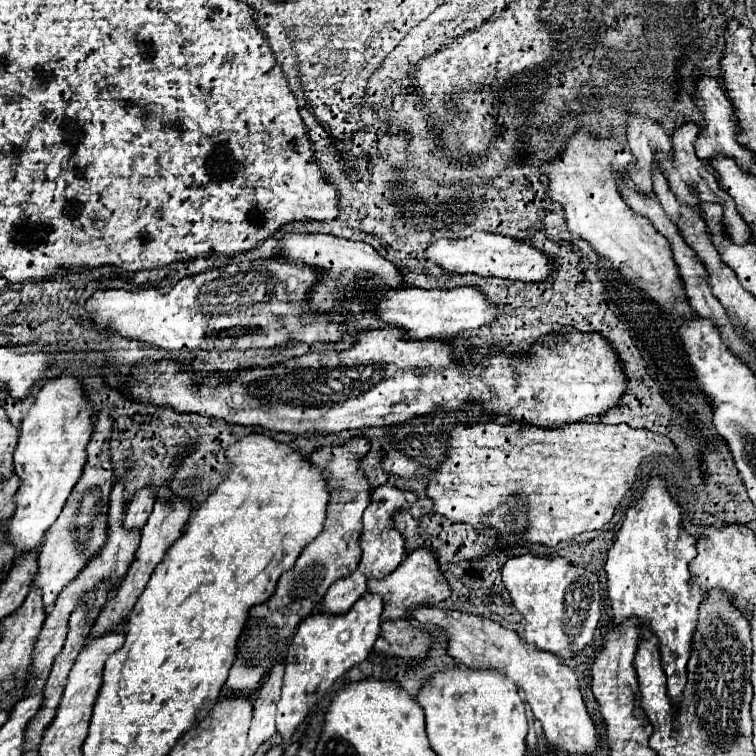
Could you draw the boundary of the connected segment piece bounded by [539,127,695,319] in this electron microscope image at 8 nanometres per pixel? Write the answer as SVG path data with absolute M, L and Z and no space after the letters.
M581 127L567 139L567 147L561 155L545 161L539 171L549 179L547 195L563 205L565 223L573 235L583 237L599 255L607 257L623 277L647 291L671 315L689 319L695 313L685 297L669 241L665 241L645 217L633 213L619 191L615 175L625 175L625 167L631 163L633 155L621 143L595 137L587 127Z

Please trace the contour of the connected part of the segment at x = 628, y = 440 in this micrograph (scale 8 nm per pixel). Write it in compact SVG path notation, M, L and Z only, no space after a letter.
M477 423L467 427L455 427L449 433L449 457L431 475L427 495L429 499L433 499L437 513L455 523L471 523L477 531L483 531L487 535L497 535L497 531L489 529L483 523L483 517L487 517L487 513L495 507L505 505L511 495L519 495L519 499L527 499L525 505L529 509L529 531L523 535L523 539L555 547L561 541L567 541L585 531L601 529L605 523L609 523L617 505L633 483L637 467L645 457L651 457L655 453L671 455L673 459L677 459L675 445L669 441L669 437L653 431L633 429L625 423L573 423L563 425L561 429L545 429L523 423Z

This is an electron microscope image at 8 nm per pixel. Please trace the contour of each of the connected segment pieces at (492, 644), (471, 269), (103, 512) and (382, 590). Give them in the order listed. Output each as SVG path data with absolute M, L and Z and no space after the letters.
M419 607L411 613L411 617L419 623L433 623L443 629L449 635L447 653L455 661L471 669L499 669L511 677L525 693L525 699L531 705L535 719L541 721L543 733L551 745L567 751L569 755L591 753L597 747L597 731L585 709L577 677L559 657L525 643L515 631L481 615Z
M473 233L469 239L439 239L427 247L427 257L437 261L445 271L475 273L481 277L543 281L553 271L549 259L543 253L539 253L531 243L515 241L511 237L495 233Z
M101 411L93 437L87 445L87 465L83 469L81 479L73 487L65 509L57 517L55 525L45 533L45 541L39 551L39 571L35 575L33 587L43 591L45 607L53 607L61 589L77 577L77 573L85 567L85 563L105 545L107 539L107 509L109 509L109 493L115 481L111 457L109 457L109 437L111 437L111 419L109 411Z
M421 547L409 553L403 559L403 563L393 573L389 573L385 579L369 579L367 587L369 587L369 593L379 593L383 597L385 611L409 611L411 607L417 607L421 603L429 603L429 605L439 603L451 595L449 583L439 571L437 555L435 551L427 547Z

